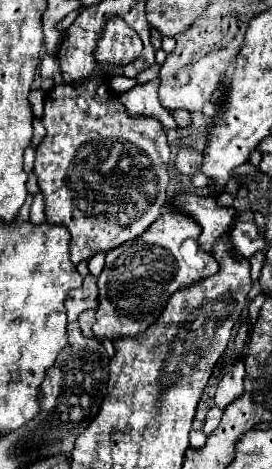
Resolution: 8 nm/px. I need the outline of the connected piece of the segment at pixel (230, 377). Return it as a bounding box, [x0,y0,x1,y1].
[214,361,244,409]

